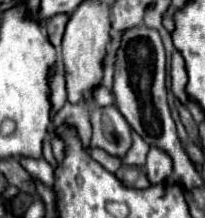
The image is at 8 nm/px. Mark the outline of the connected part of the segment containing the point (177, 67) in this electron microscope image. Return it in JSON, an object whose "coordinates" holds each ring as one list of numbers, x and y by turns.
{"coordinates":[[178,51,172,55,172,91,180,99,182,105,188,105,188,95,184,93,186,87,186,71,184,71,184,59]]}

